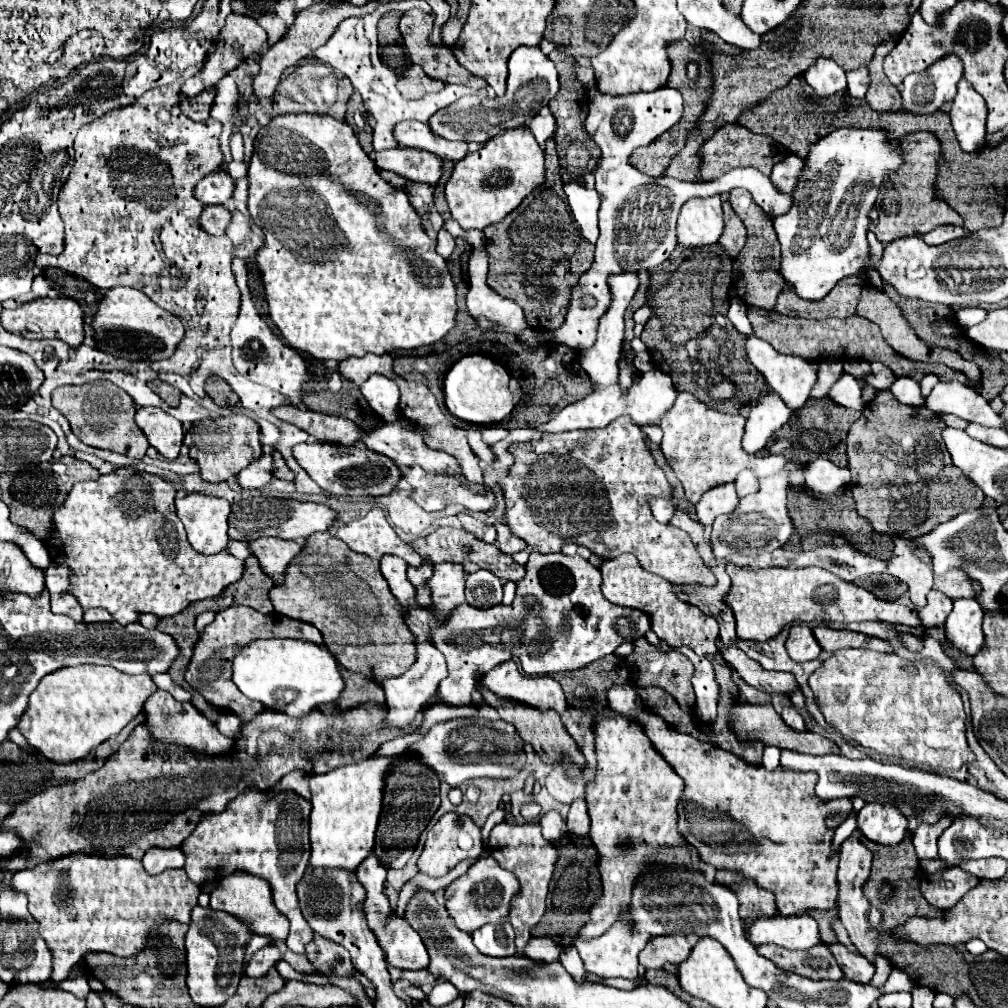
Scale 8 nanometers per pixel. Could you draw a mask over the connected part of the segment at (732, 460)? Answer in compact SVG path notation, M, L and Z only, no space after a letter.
M680 392L674 406L664 414L660 428L664 432L662 452L676 472L686 490L686 498L696 504L702 494L714 486L734 482L744 468L755 470L758 478L774 475L785 468L787 459L782 455L767 455L758 458L746 454L740 446L746 418L740 414L722 414L706 404L698 402L692 394Z

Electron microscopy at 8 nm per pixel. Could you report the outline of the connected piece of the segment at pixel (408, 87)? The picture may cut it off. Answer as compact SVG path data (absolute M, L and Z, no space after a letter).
M416 64L408 68L408 72L404 72L404 76L398 80L398 90L406 98L420 98L428 92L438 92L442 86L444 84L440 80L426 76L426 72Z

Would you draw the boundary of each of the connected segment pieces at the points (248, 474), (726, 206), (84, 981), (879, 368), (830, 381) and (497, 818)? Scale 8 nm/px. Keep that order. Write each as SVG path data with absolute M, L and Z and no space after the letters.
M264 454L260 460L248 464L248 468L238 472L240 488L262 488L272 480L272 456Z
M724 196L724 202L722 202L722 210L724 210L726 228L724 228L724 234L718 240L718 244L734 260L740 254L740 250L744 248L744 244L746 244L746 228L742 224L742 220L736 216L736 212L732 210L726 196Z
M80 972L76 978L62 980L58 986L60 986L62 990L68 990L68 992L72 992L72 994L80 996L80 998L86 998L86 996L88 996L88 992L90 992L90 988L88 988L88 978L86 978L82 972Z
M872 362L872 374L866 380L870 386L874 386L876 390L886 390L894 384L894 380L896 380L896 376L888 366L884 366L880 362Z
M828 356L818 366L818 380L810 392L810 398L826 398L828 390L838 382L842 374L842 360L836 360L836 356Z
M497 809L496 811L492 812L488 818L487 821L484 825L484 827L481 830L482 834L482 842L483 842L483 847L484 850L488 849L489 846L489 835L492 830L492 828L505 820L505 811L502 809Z

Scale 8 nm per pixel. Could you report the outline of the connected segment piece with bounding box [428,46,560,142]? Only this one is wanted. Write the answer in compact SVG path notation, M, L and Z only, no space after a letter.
M520 46L508 60L508 88L502 98L462 96L448 108L436 112L432 120L428 120L428 126L432 128L432 134L446 140L486 142L508 128L528 124L530 118L558 94L558 86L556 66L542 54L542 50L538 46Z

